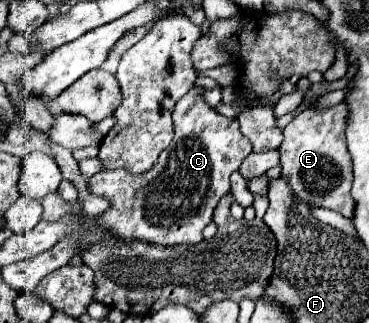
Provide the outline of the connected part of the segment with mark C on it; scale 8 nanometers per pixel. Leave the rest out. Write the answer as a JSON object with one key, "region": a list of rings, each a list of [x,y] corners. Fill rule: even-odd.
{"region":[[[192,88],[178,100],[172,112],[174,138],[148,172],[134,176],[118,168],[90,178],[92,190],[108,196],[112,202],[112,208],[98,218],[104,230],[114,232],[126,242],[144,240],[160,246],[202,242],[202,230],[212,222],[214,208],[230,192],[230,174],[252,152],[252,144],[238,130],[238,120],[218,114],[202,100],[200,92],[202,88]]]}

